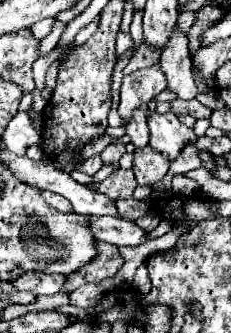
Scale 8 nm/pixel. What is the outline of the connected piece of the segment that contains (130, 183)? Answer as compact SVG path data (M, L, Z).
M132 169L114 170L106 180L98 184L98 192L118 200L118 198L127 198L133 194L137 187L136 178Z

